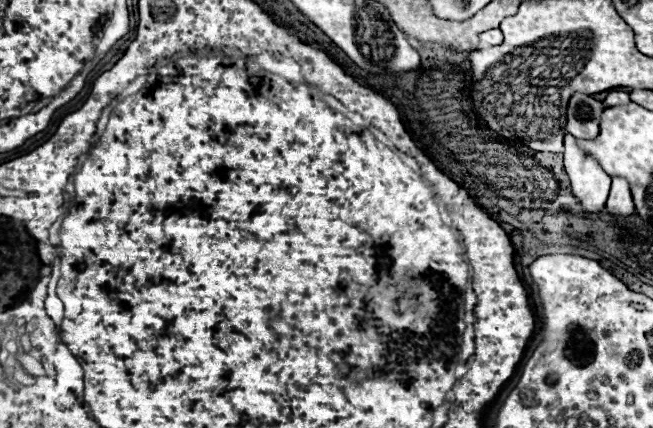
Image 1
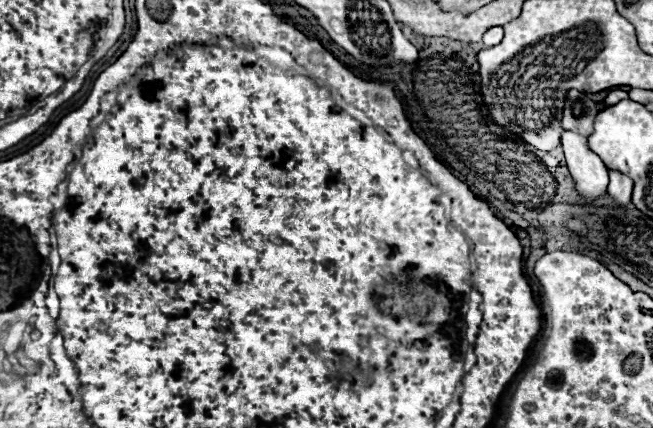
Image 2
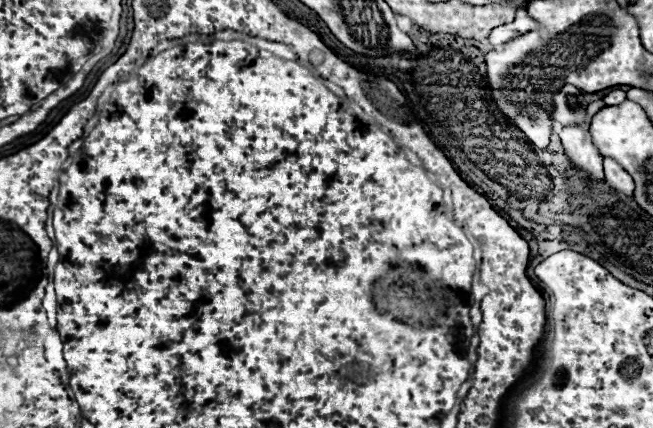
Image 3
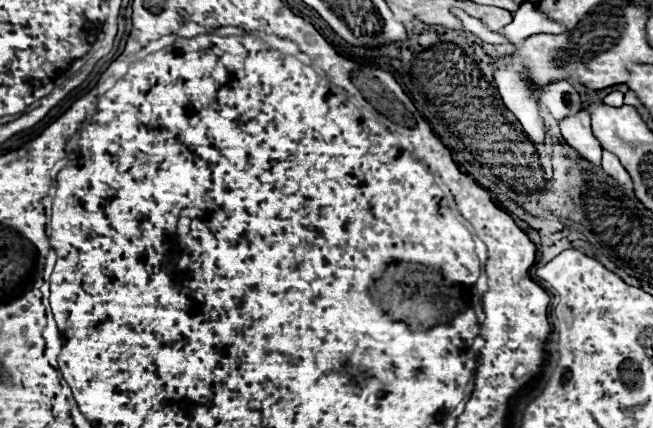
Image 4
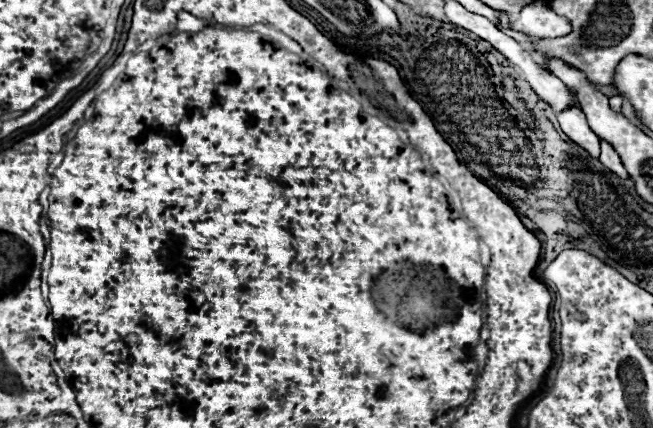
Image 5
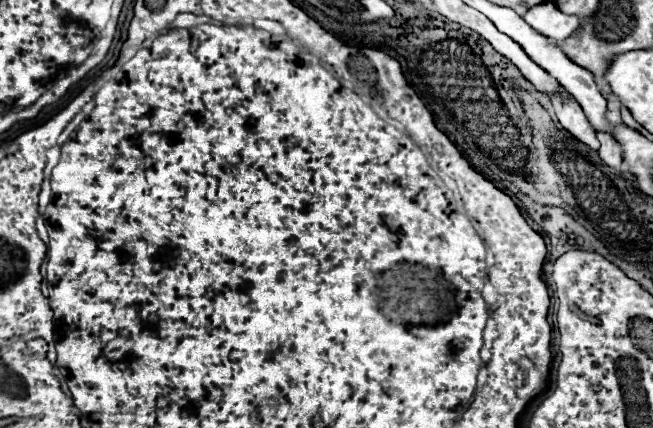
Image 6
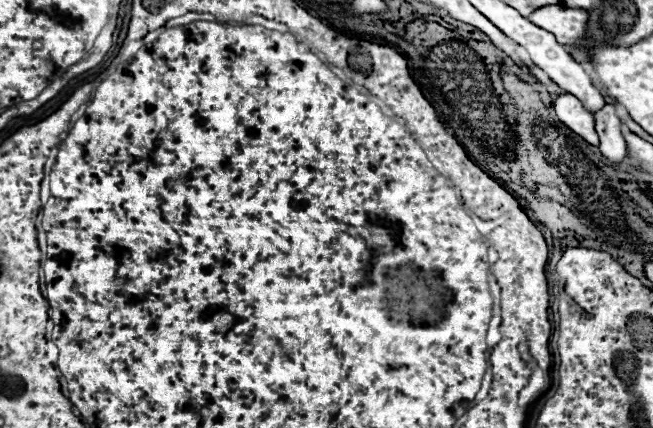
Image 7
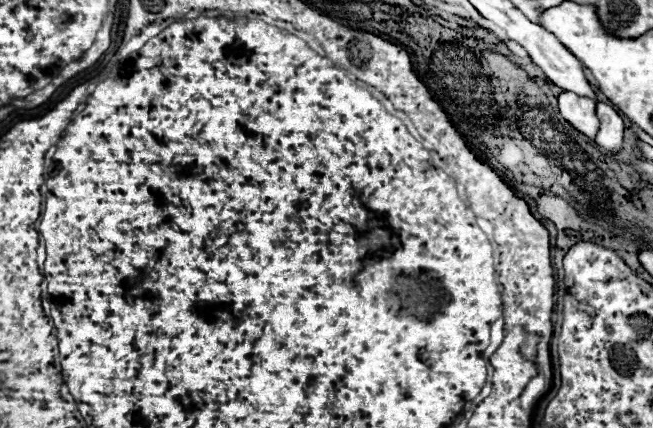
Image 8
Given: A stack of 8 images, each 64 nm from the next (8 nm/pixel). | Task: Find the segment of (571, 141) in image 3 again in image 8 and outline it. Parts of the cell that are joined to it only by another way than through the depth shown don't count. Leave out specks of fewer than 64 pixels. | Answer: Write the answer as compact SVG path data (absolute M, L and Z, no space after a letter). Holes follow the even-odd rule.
M560 92L558 94L558 110L560 114L582 134L594 138L598 132L598 118L594 114L596 102L588 96L576 96L574 92Z

